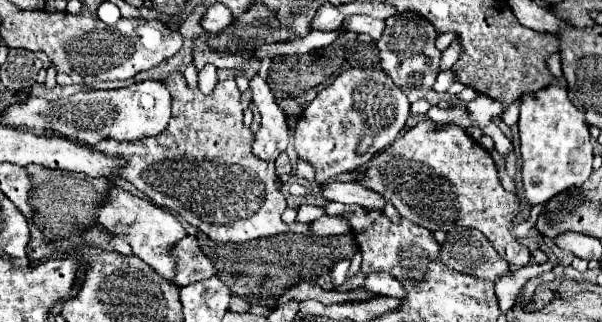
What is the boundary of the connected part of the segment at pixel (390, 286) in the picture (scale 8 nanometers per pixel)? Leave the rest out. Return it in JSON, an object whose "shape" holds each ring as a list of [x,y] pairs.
{"shape":[[[380,272],[368,274],[364,278],[364,288],[370,290],[370,292],[396,292],[396,298],[402,298],[404,296],[402,284],[394,276],[380,274]]]}

